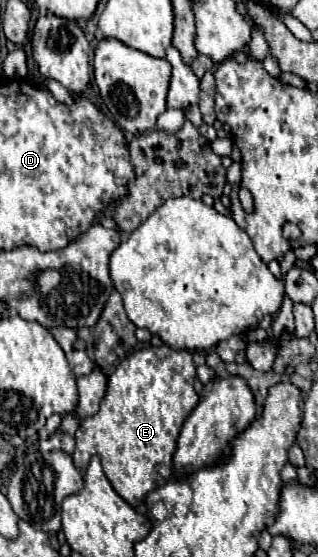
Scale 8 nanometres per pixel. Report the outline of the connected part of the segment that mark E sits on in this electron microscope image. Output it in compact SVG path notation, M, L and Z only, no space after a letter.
M166 344L159 347L147 345L142 349L139 349L139 351L131 353L129 357L125 357L125 359L121 361L121 365L113 371L113 375L109 375L109 379L107 379L107 393L105 393L105 397L103 397L103 401L101 401L101 409L99 409L93 417L87 417L87 419L80 424L79 429L75 433L75 449L73 452L73 463L75 463L75 467L81 469L81 471L87 469L87 465L89 465L89 457L97 455L97 457L101 459L103 471L105 471L107 479L111 481L113 489L115 489L115 491L117 491L117 493L119 493L129 505L133 505L133 507L141 505L141 503L145 501L145 497L147 497L149 491L153 491L153 489L165 485L165 481L169 481L169 479L173 477L173 461L171 461L171 459L173 459L173 453L175 453L175 443L177 443L177 437L179 437L181 425L183 425L183 421L187 419L187 415L193 411L193 407L199 403L199 395L197 395L197 391L195 391L195 381L193 381L193 379L195 379L195 365L193 365L191 353L185 351L185 349L173 351L173 349L169 349L169 346Z

